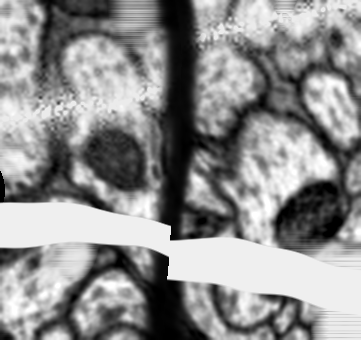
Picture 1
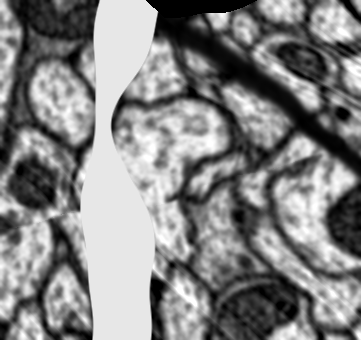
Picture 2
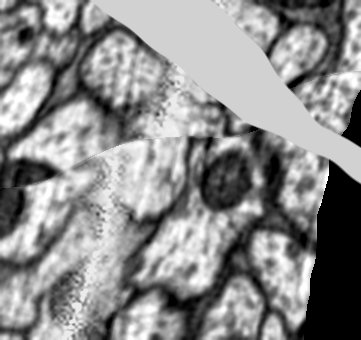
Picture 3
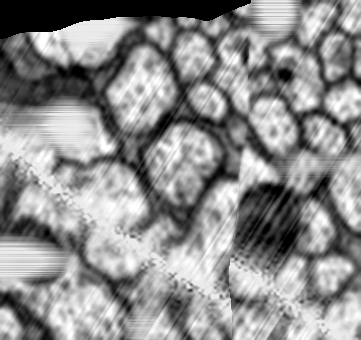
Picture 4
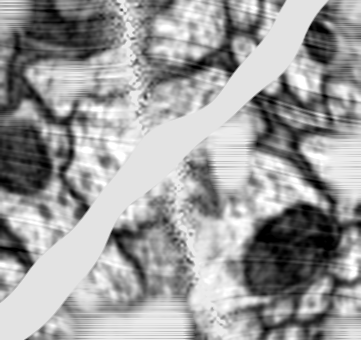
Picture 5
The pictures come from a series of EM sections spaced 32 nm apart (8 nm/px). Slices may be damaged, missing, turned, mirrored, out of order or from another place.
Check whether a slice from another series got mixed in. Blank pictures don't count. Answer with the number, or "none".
none

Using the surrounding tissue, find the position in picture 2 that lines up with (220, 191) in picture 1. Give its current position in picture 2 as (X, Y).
(270, 187)

